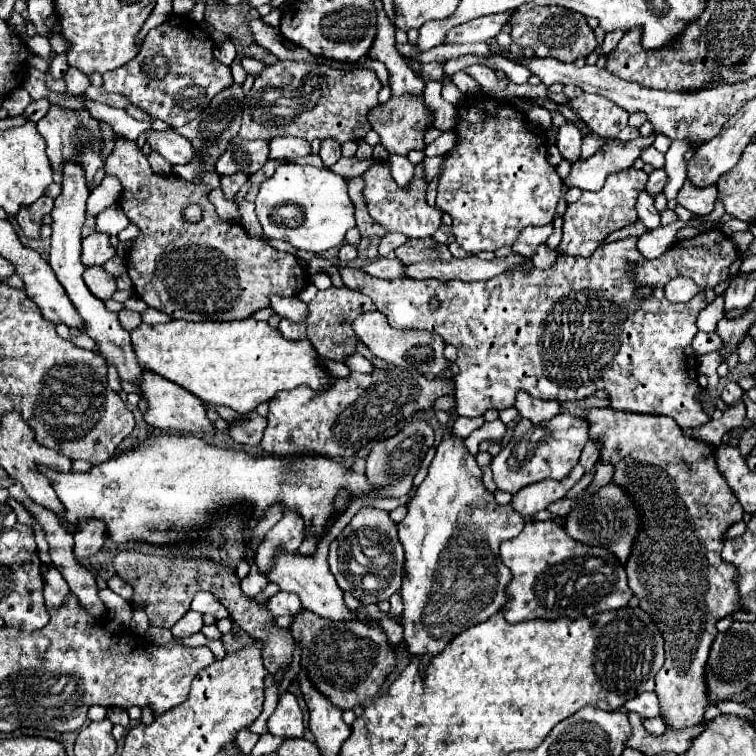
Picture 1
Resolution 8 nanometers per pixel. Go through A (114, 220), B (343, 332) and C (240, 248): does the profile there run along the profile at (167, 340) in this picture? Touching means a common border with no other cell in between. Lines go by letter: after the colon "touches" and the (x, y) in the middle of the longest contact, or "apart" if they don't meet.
A: apart
B: touches (313, 346)
C: touches (212, 320)

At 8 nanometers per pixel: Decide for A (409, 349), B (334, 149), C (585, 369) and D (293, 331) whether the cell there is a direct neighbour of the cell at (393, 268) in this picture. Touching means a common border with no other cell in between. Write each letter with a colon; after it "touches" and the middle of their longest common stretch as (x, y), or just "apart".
A: apart
B: apart
C: touches (380, 277)
D: apart

